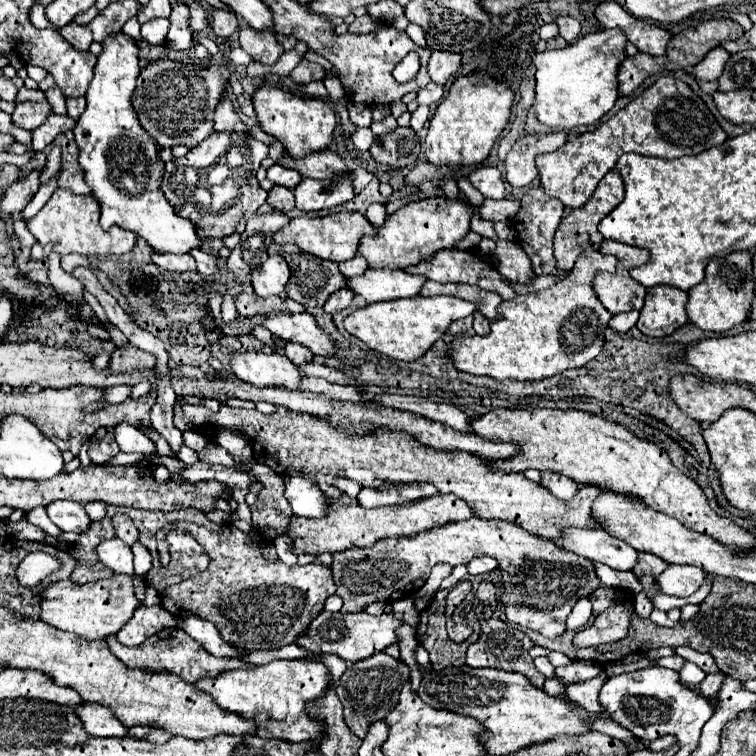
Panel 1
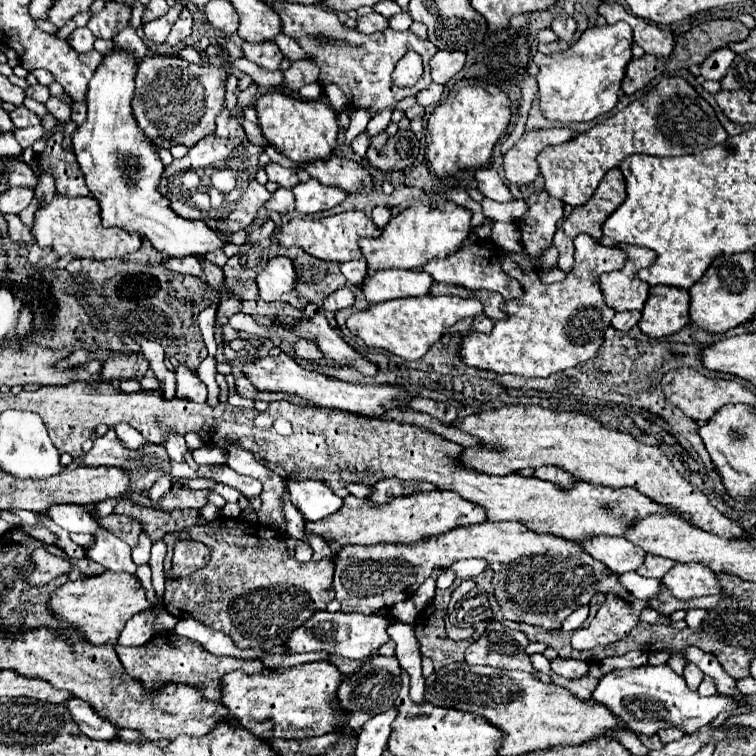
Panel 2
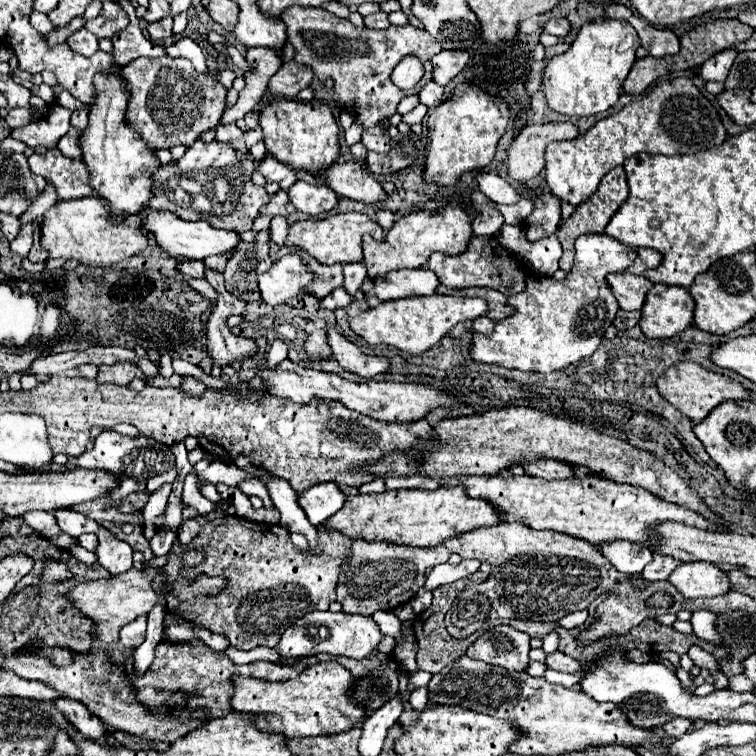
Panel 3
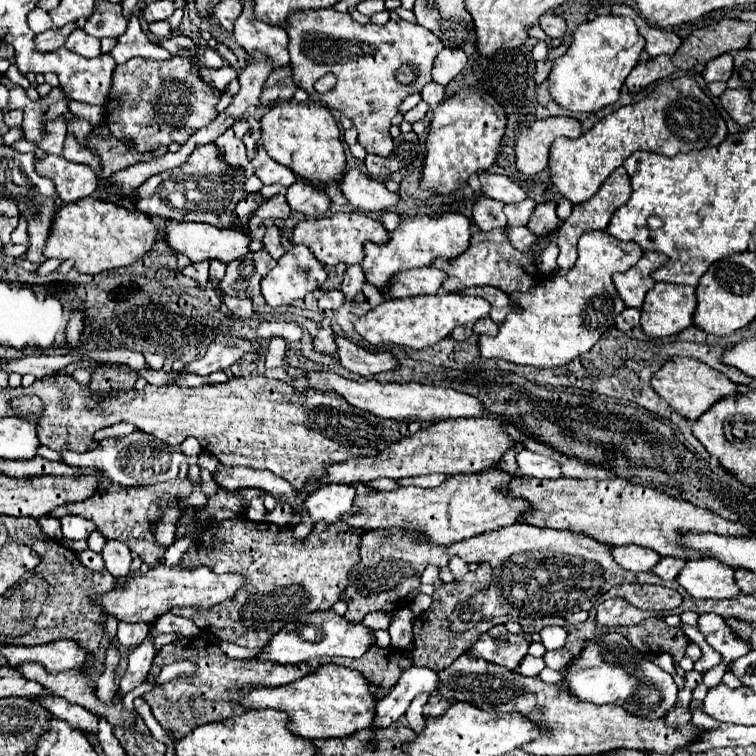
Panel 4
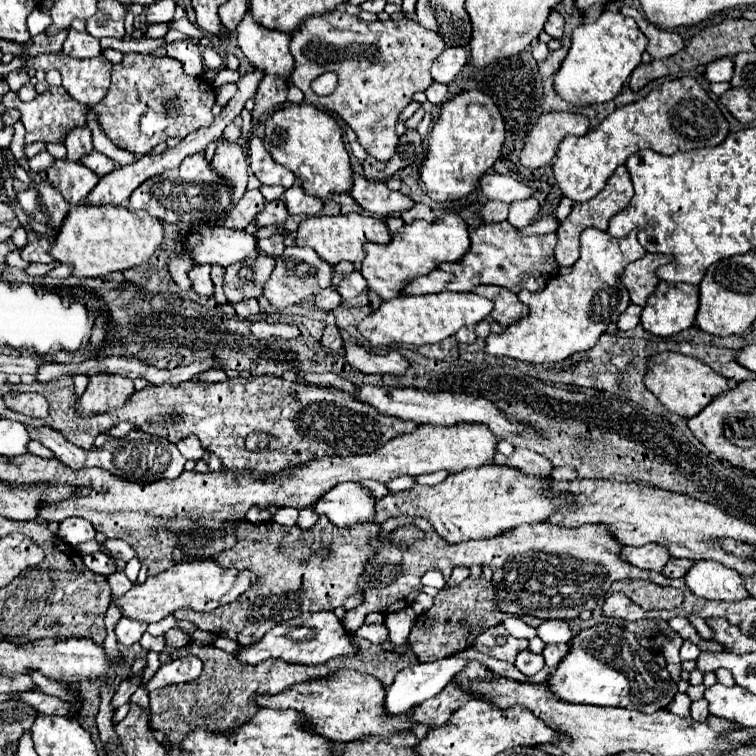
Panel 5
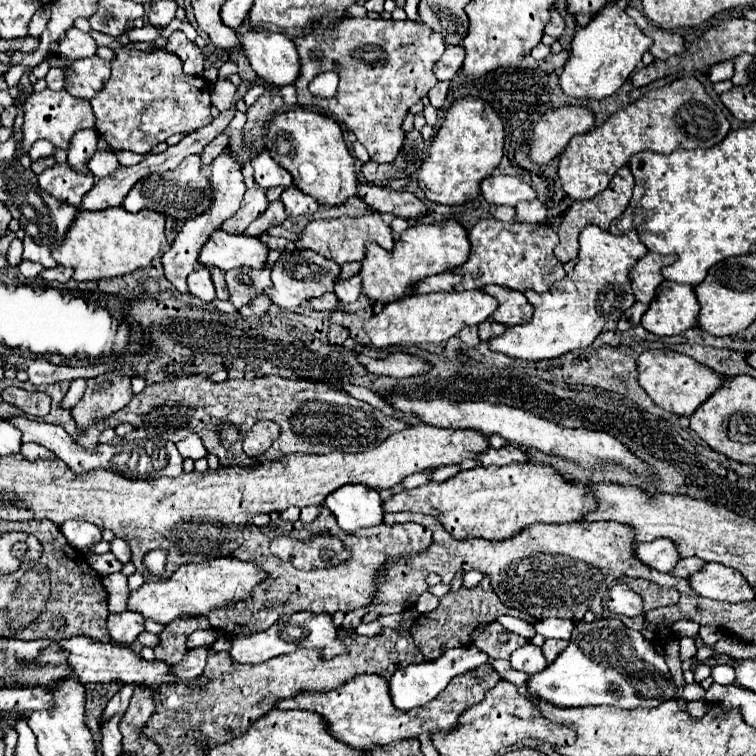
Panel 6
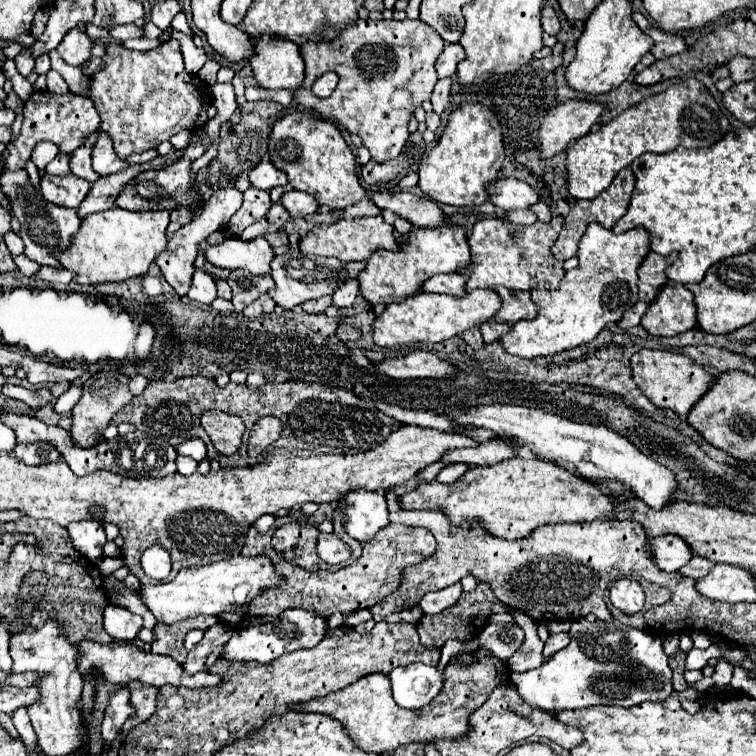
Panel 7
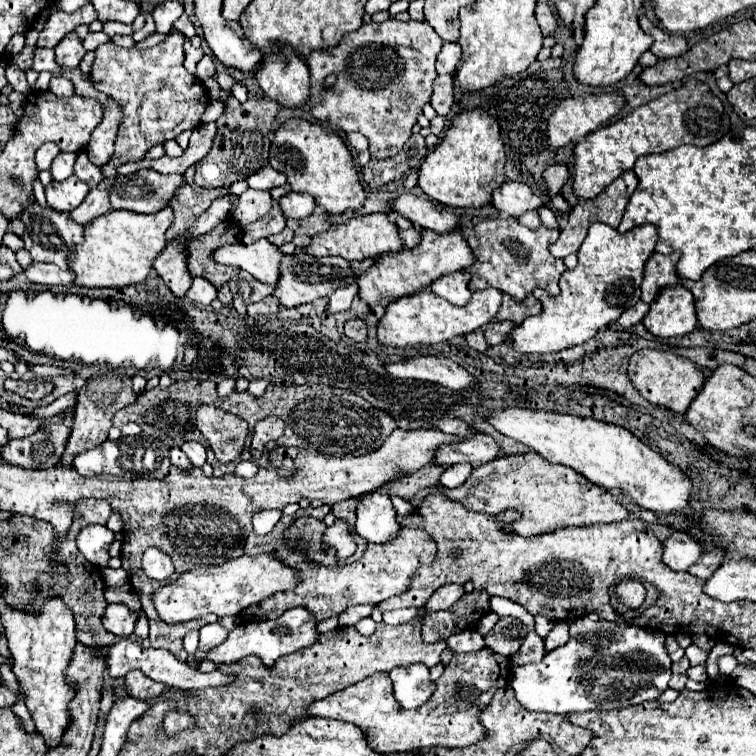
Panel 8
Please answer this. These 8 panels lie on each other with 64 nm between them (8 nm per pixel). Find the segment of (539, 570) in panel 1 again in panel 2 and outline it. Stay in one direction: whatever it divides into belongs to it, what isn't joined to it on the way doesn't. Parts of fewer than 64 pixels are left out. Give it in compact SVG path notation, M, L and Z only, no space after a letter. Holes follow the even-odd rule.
M482 522L414 544L344 546L334 560L336 598L342 602L342 612L372 614L380 608L392 608L396 602L410 598L434 568L448 568L464 558L484 558L490 562L494 570L492 584L504 618L540 626L548 632L560 630L566 616L578 606L588 604L594 594L604 592L612 596L612 592L624 588L616 574L604 576L606 566L588 556L572 540L536 534L520 522Z

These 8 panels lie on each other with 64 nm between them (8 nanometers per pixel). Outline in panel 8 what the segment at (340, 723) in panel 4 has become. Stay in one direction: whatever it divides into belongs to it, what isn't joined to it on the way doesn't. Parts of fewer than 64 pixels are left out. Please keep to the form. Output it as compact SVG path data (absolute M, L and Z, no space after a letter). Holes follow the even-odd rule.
M482 648L470 654L456 654L448 662L444 674L438 678L432 698L416 710L402 708L392 696L392 682L388 680L388 674L376 672L360 680L356 686L348 686L336 694L330 694L328 698L312 702L308 706L308 714L352 722L364 732L368 748L380 754L412 752L416 748L432 750L436 746L464 748L484 738L484 726L480 724L478 716L492 700L492 694L508 684L508 672L508 658L496 656L496 652Z

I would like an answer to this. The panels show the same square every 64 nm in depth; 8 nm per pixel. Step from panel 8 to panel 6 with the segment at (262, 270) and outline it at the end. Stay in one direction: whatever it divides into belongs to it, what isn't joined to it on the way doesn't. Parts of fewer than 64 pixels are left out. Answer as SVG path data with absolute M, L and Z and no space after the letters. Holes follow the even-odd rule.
M224 230L212 232L208 242L202 246L198 254L198 262L202 266L216 266L220 270L232 270L238 266L246 268L262 268L268 256L268 248L260 242L260 238L236 236Z

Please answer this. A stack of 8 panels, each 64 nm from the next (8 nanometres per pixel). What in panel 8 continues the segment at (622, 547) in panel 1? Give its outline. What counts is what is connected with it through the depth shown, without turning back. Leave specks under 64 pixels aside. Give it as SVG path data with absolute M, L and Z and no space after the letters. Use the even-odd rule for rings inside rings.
M674 530L670 538L662 540L662 560L672 570L688 570L706 550L686 532Z

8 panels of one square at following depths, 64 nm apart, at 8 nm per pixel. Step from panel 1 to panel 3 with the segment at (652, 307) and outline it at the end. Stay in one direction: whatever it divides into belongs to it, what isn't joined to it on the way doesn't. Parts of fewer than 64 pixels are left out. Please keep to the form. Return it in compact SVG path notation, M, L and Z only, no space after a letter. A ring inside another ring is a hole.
M654 284L642 306L640 328L648 338L670 338L692 324L692 312L694 312L694 298L690 296L688 288Z

